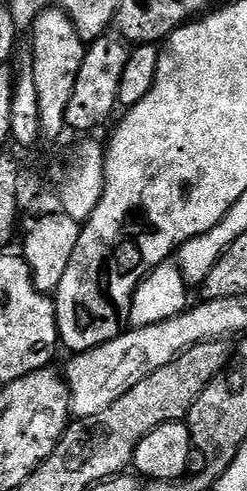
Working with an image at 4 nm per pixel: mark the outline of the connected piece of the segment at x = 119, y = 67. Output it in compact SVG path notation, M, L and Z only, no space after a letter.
M106 36L88 43L83 68L79 68L79 76L75 80L75 92L71 92L71 104L67 104L65 125L70 131L93 130L112 116L113 109L118 109L117 97L130 57L130 47L120 36Z

